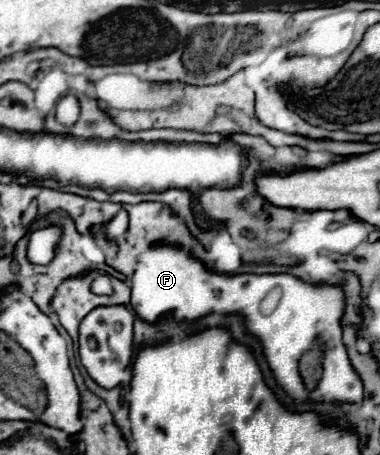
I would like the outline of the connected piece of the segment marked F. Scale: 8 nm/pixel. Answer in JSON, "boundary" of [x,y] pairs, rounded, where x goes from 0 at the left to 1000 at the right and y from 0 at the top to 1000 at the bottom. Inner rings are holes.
{"boundary":[[[405,532],[395,536],[395,545],[368,563],[353,602],[342,607],[342,624],[347,624],[347,673],[358,681],[358,690],[384,703],[384,708],[411,708],[421,699],[421,690],[432,686],[458,686],[463,695],[484,695],[495,703],[526,699],[537,690],[553,686],[574,686],[574,690],[600,690],[600,686],[632,686],[647,695],[647,716],[663,734],[674,734],[689,747],[695,760],[695,782],[732,835],[732,844],[784,884],[800,879],[853,879],[853,884],[947,884],[958,875],[953,862],[953,835],[937,822],[937,813],[926,809],[926,796],[916,787],[911,760],[900,752],[900,695],[905,695],[905,677],[911,677],[911,646],[900,629],[884,624],[811,624],[779,607],[763,602],[568,602],[558,593],[547,593],[521,567],[511,567],[495,549],[458,541],[458,536],[426,536],[426,532]],[[732,629],[732,659],[716,659],[721,673],[695,673],[695,655]],[[826,756],[847,760],[853,769],[853,818],[847,831],[837,840],[837,848],[826,857],[805,857],[789,813],[784,813],[784,791],[789,782],[821,765]]]}

